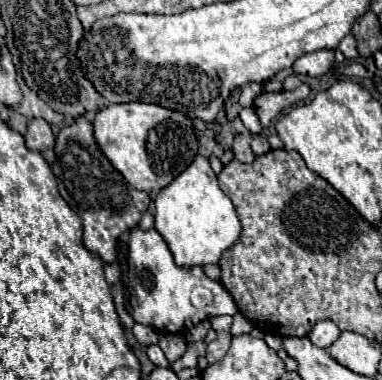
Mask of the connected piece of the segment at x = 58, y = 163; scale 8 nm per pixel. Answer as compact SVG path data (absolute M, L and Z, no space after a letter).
M83 114L79 118L75 118L73 124L65 124L61 128L61 132L57 136L57 144L55 144L55 156L57 156L57 160L55 160L55 164L51 168L53 168L53 174L57 178L61 196L71 206L71 210L77 212L79 218L83 220L83 244L85 244L85 248L91 250L91 252L99 252L99 256L103 258L103 262L113 262L115 260L117 238L125 230L131 230L133 226L139 224L143 212L139 212L135 208L135 202L139 202L139 200L147 202L147 194L131 188L129 182L111 166L111 162L105 158L105 154L101 152L101 148L95 142L93 124Z

